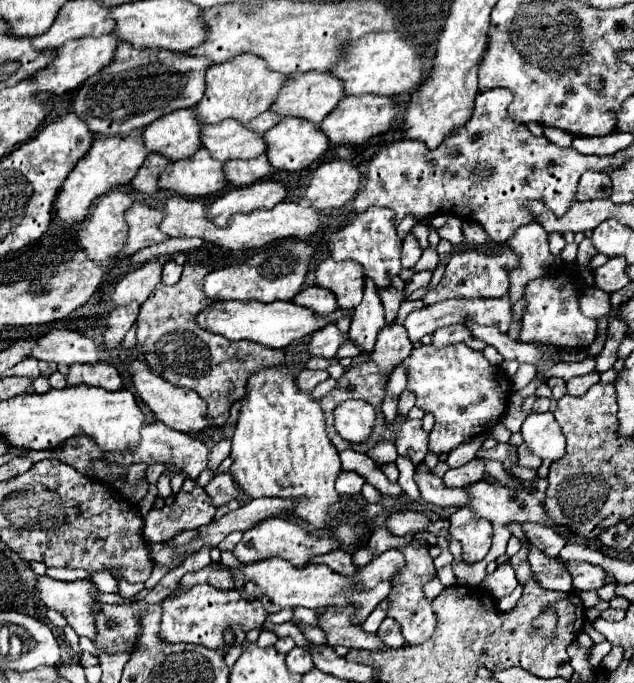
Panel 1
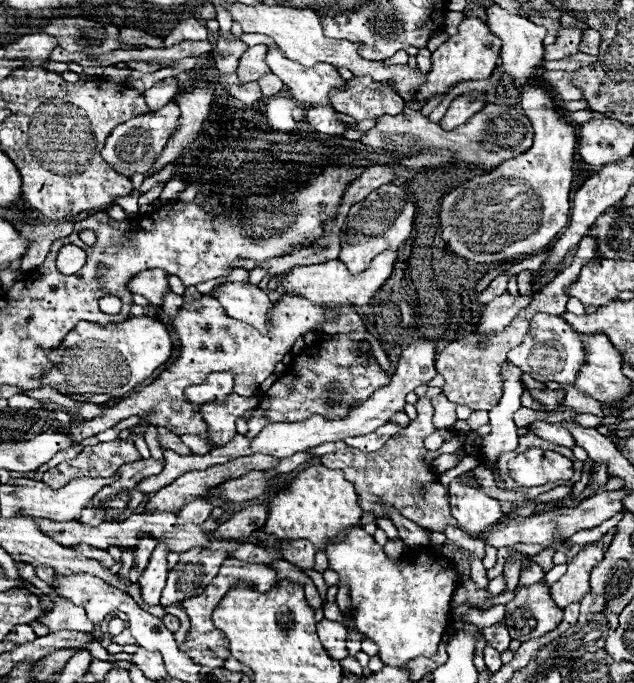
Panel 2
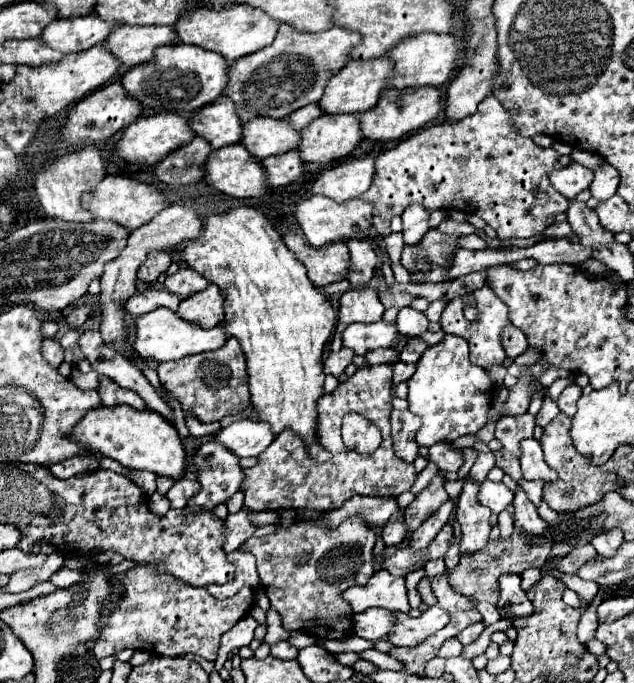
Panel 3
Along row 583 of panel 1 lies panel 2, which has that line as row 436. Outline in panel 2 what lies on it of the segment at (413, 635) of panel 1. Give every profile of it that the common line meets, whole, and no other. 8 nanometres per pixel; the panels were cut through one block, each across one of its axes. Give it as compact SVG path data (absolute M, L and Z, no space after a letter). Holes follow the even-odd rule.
M420 398L416 408L418 418L412 420L406 428L402 428L398 434L394 434L384 448L364 454L362 450L352 450L348 446L344 450L338 450L336 454L324 454L322 464L326 468L342 470L346 474L346 480L356 484L364 514L372 512L376 518L384 518L388 516L384 514L384 510L394 508L404 518L416 522L428 532L444 532L446 526L456 526L456 520L452 518L448 508L448 492L438 480L434 482L420 480L422 476L436 476L432 466L424 462L424 454L428 452L424 448L424 438L436 432L436 428L432 426L434 408L428 398Z

